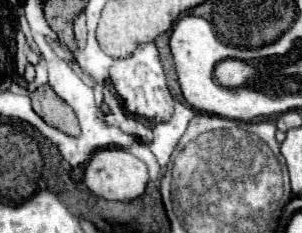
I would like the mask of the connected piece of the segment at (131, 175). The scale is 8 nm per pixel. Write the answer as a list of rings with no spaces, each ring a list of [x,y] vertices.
[[[126,149],[96,151],[90,159],[90,163],[86,165],[86,173],[84,173],[84,183],[92,193],[96,193],[98,197],[104,197],[104,199],[114,199],[114,201],[132,201],[132,199],[140,197],[146,191],[148,181],[150,181],[150,177],[148,177],[146,163],[140,161],[138,157],[130,155]]]

